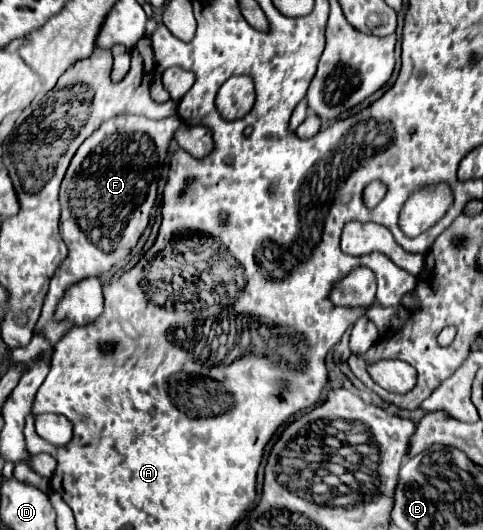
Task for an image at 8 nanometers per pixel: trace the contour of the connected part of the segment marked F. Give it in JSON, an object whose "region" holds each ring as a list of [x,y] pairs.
{"region":[[[128,114],[116,116],[86,138],[74,154],[60,186],[60,234],[68,246],[68,256],[52,276],[42,316],[36,324],[36,332],[44,332],[50,344],[56,344],[62,334],[72,328],[70,322],[56,324],[52,320],[64,290],[82,278],[108,272],[136,246],[156,200],[156,186],[166,160],[168,144],[180,124],[180,116],[168,116],[164,120]]]}

